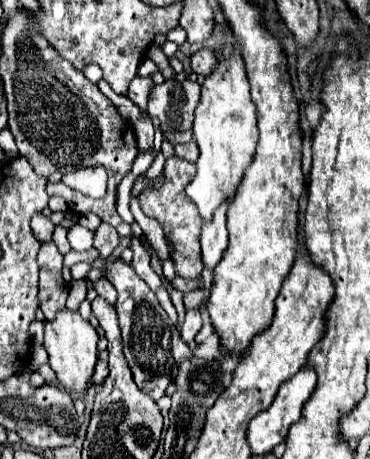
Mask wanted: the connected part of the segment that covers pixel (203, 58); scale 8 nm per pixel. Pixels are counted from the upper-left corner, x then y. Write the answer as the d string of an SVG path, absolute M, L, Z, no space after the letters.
M200 48L198 52L192 54L192 70L196 74L208 76L212 72L212 66L216 66L216 56L210 48Z

